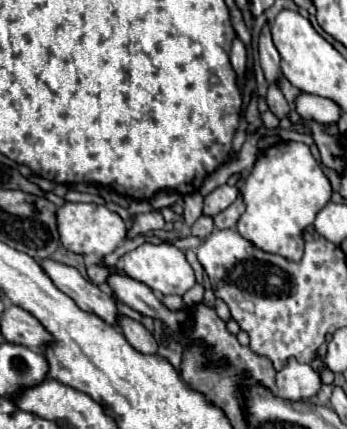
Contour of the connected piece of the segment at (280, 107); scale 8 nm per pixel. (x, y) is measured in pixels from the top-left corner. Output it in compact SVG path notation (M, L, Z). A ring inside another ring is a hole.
M269 85L269 91L267 91L267 105L269 105L269 111L277 117L277 119L287 119L289 117L289 103L285 101L281 89L277 85Z

